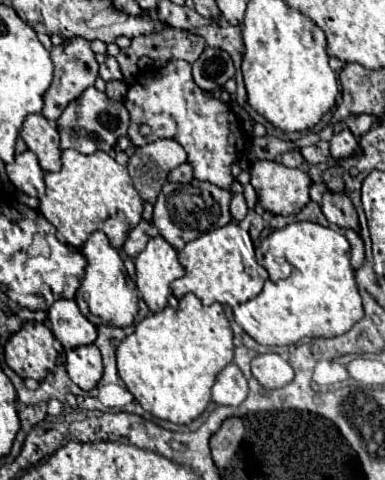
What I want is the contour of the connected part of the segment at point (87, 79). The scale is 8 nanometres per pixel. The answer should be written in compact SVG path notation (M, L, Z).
M85 38L63 40L61 46L55 46L51 50L51 58L53 58L53 64L55 64L55 78L53 78L51 88L45 94L45 106L43 106L41 114L47 120L55 122L69 102L73 102L75 98L79 98L87 86L95 84L99 64L97 64L95 54L93 54L93 50L91 50L91 46L89 46L89 42Z

